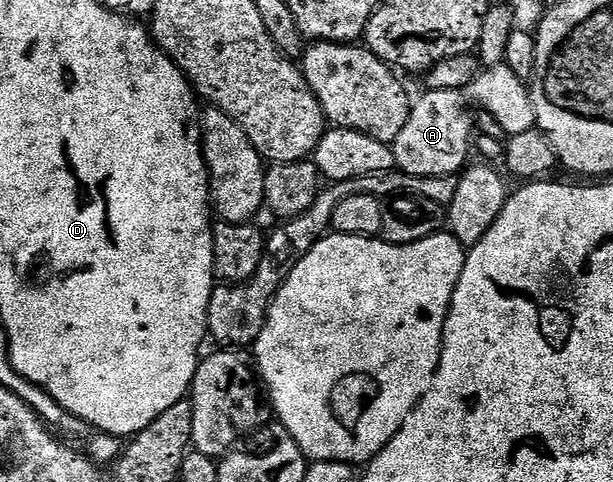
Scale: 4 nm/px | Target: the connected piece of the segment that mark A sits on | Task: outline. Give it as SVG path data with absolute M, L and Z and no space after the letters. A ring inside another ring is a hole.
M508 65L498 67L490 67L481 70L477 74L476 79L469 87L463 91L429 91L423 92L424 96L413 102L412 112L406 121L406 125L402 128L402 133L398 133L398 137L390 145L394 157L396 158L396 167L404 171L407 175L417 175L418 177L438 177L439 175L456 175L469 162L468 151L470 155L470 136L474 131L474 119L468 115L468 103L477 103L477 108L489 111L502 125L502 129L506 129L509 135L517 135L518 133L526 133L536 127L536 118L534 117L534 109L532 108L532 99L528 95L528 87L508 68Z

